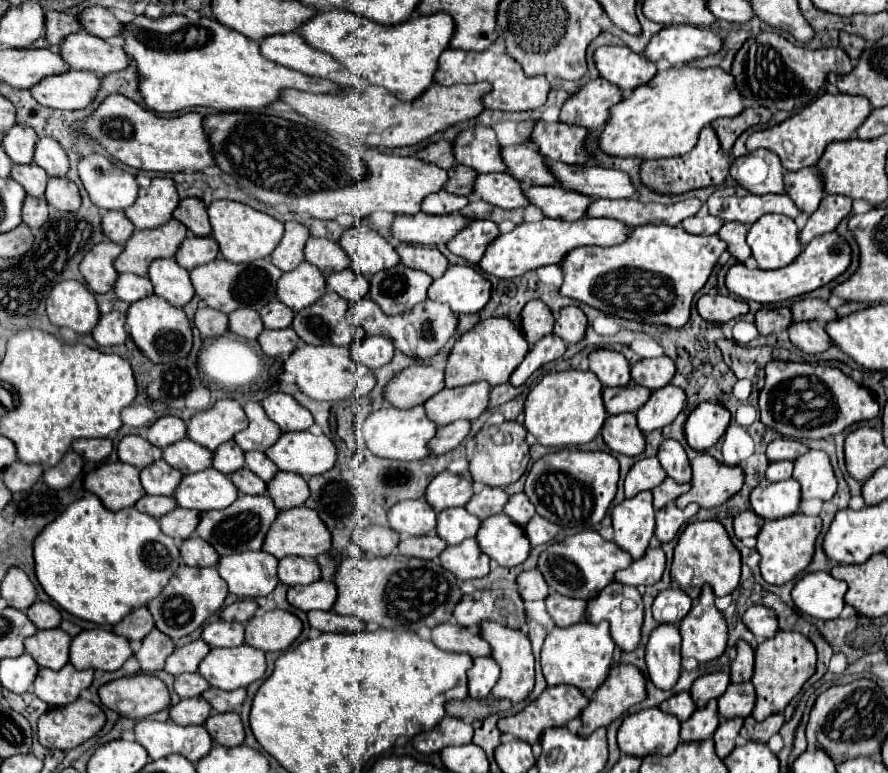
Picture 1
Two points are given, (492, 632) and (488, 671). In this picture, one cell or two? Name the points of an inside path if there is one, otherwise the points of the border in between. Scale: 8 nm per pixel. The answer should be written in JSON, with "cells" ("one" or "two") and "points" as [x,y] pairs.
{"cells":"two","points":[[491,656],[492,659],[496,661],[499,667],[498,682],[496,683],[496,685],[494,685],[491,695]]}

